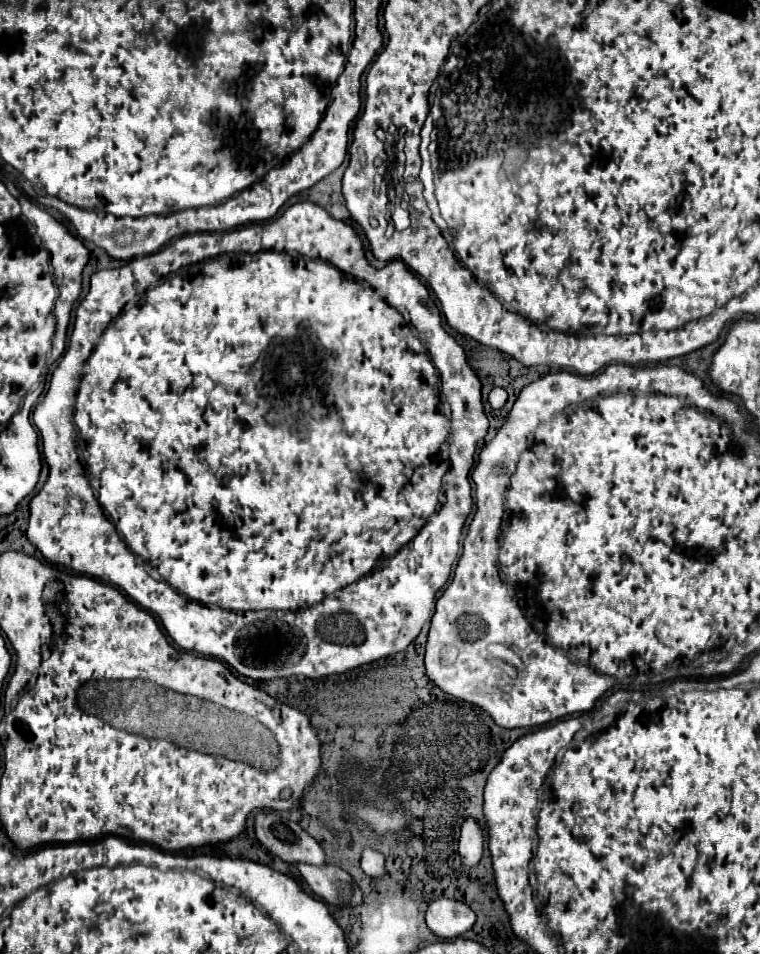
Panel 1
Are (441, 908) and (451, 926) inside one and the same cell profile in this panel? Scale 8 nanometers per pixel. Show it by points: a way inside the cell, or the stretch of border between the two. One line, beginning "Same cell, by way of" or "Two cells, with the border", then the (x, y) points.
Same cell, by way of (447, 917)

